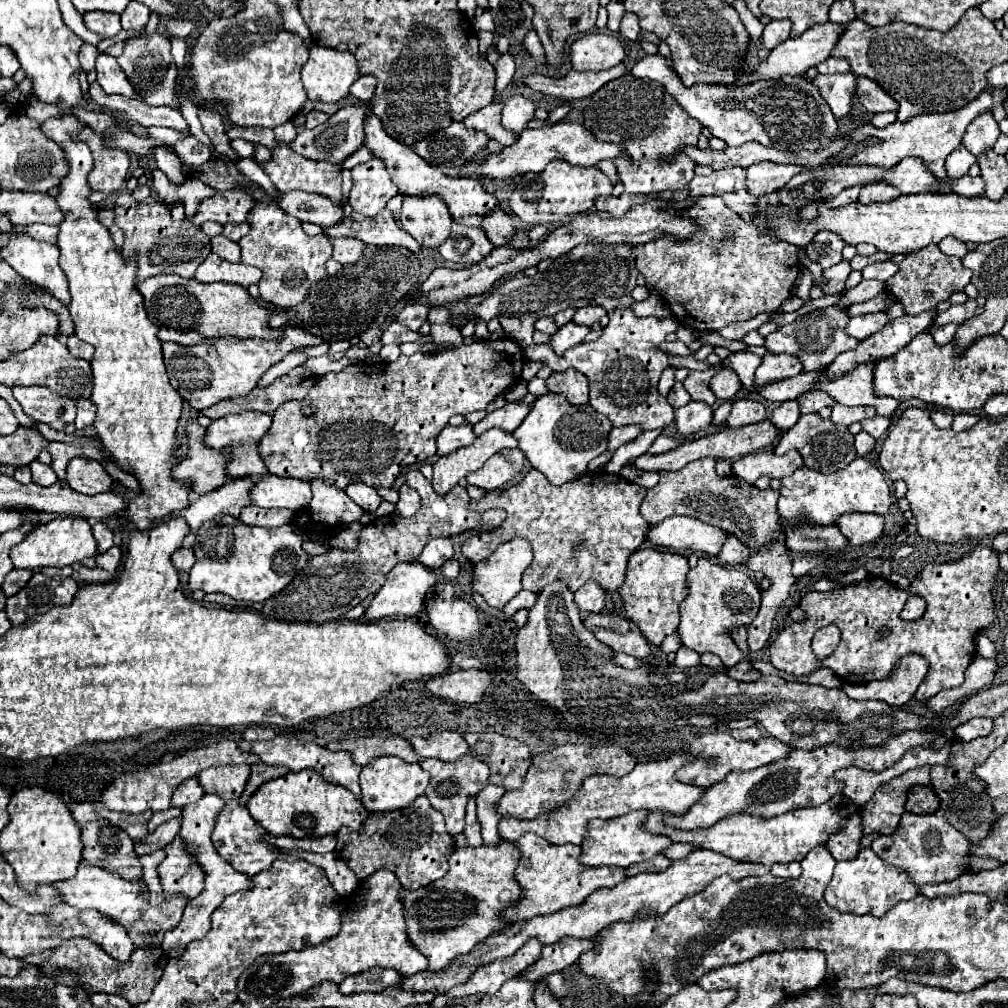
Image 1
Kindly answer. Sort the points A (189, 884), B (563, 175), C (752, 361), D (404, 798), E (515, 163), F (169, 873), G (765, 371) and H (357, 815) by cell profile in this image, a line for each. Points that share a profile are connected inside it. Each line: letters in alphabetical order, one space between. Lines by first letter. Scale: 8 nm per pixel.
A F
B
C
D
E
G
H

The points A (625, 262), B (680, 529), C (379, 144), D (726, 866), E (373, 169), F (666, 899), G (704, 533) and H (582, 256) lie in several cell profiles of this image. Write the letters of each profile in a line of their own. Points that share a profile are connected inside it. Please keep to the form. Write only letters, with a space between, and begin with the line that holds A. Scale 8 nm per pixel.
A H
B G
C
D F
E

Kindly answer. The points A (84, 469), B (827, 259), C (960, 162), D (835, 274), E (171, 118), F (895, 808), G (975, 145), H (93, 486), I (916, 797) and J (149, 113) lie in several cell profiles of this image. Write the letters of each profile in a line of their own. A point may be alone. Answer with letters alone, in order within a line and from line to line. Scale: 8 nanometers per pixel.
A H
B
C
D
E J
F
G
I

